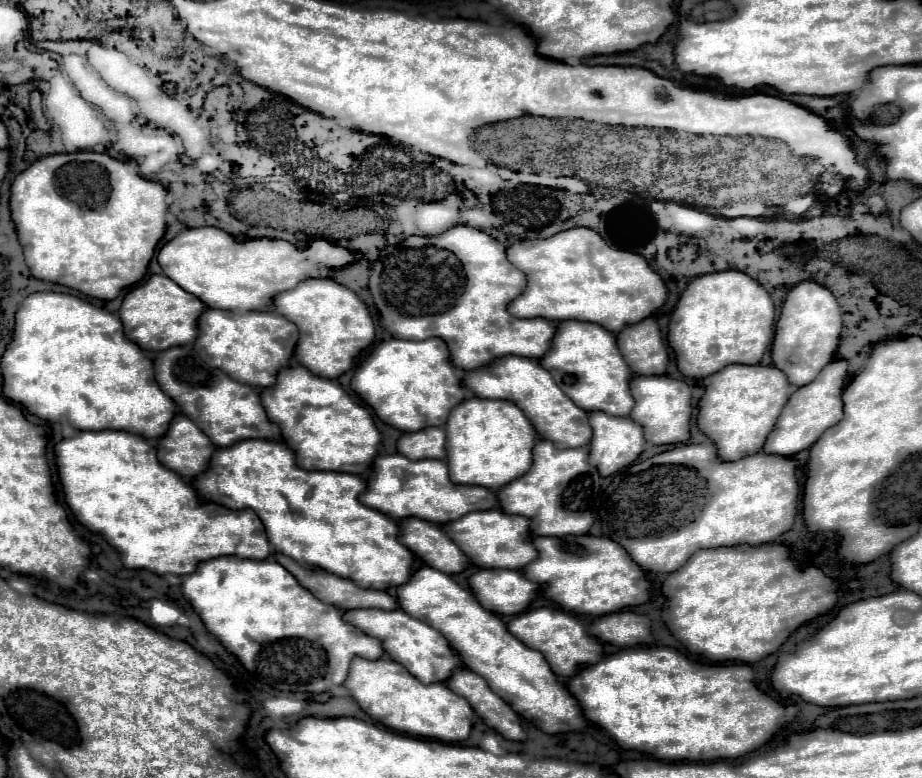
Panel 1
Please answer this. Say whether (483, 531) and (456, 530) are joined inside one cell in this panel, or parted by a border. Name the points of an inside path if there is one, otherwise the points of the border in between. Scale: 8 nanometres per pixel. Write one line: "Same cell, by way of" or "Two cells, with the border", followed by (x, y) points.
Same cell, by way of (460, 537)

